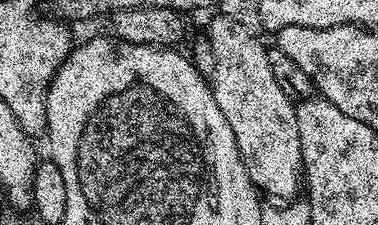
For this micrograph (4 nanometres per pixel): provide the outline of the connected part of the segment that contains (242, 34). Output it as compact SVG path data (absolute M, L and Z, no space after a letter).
M233 16L214 18L210 27L204 30L212 44L214 57L214 99L232 128L238 154L255 187L263 195L271 194L274 197L271 199L286 200L294 196L289 194L296 193L298 186L300 190L300 179L304 174L295 103L280 92L280 84L276 84L272 77L267 49L246 30L249 29Z

